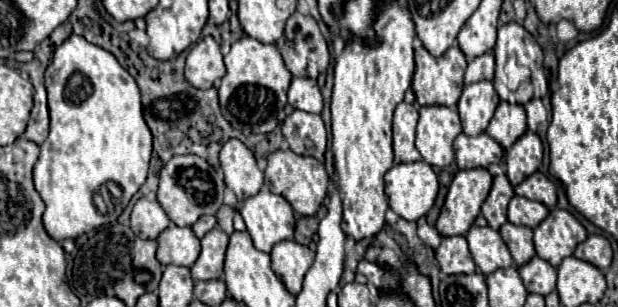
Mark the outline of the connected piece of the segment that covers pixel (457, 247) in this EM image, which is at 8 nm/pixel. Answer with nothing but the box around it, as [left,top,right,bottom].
[436,236,476,274]

